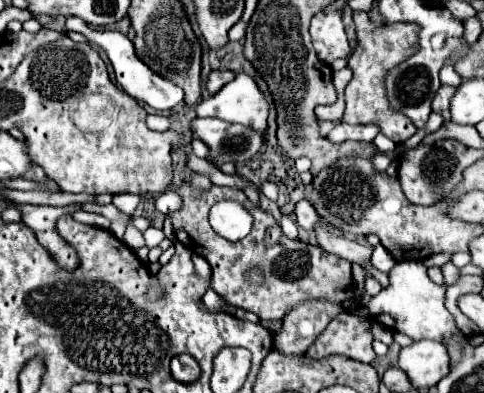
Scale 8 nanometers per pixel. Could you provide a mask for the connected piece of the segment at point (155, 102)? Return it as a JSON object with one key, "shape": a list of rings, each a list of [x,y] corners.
{"shape":[[[68,17],[66,18],[66,28],[69,31],[75,31],[83,34],[88,42],[92,45],[100,46],[102,50],[106,50],[106,56],[108,56],[108,60],[112,62],[112,66],[114,66],[114,74],[116,74],[116,80],[118,80],[118,84],[124,88],[124,92],[128,94],[128,96],[132,96],[134,100],[138,100],[138,102],[146,102],[150,108],[154,108],[154,110],[168,110],[168,108],[172,108],[172,104],[174,104],[174,88],[172,88],[172,82],[170,80],[166,80],[166,78],[160,78],[156,72],[152,72],[138,56],[136,56],[136,52],[134,52],[134,46],[132,46],[132,42],[128,40],[128,36],[126,34],[120,34],[120,32],[116,32],[116,30],[112,30],[112,32],[102,32],[102,30],[93,30],[80,18],[78,17]]]}

